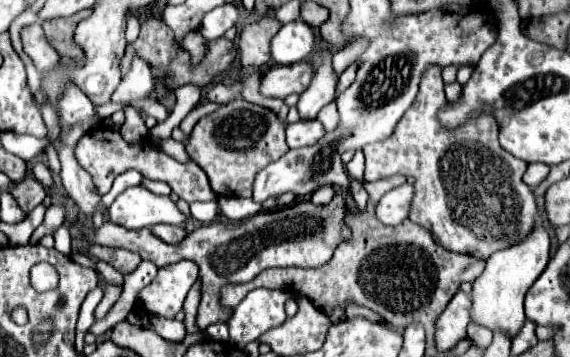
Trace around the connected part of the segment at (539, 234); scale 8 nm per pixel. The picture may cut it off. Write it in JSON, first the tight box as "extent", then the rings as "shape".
{"extent":[473,217,551,337],"shape":[[[535,217],[535,225],[531,233],[519,241],[517,245],[509,249],[501,249],[493,253],[487,259],[485,271],[473,281],[473,323],[485,325],[489,329],[501,329],[513,337],[521,325],[525,323],[523,313],[523,299],[529,289],[529,285],[535,283],[535,279],[541,275],[545,265],[549,263],[549,249],[551,249],[551,237],[539,217]]]}

